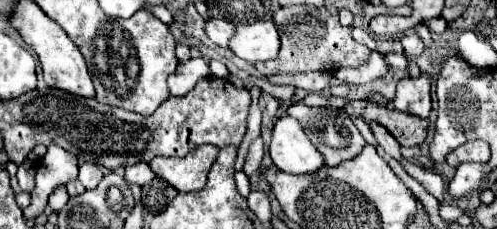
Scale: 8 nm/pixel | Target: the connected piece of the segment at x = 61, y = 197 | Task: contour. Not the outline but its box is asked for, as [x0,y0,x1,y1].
[49,186,69,212]

